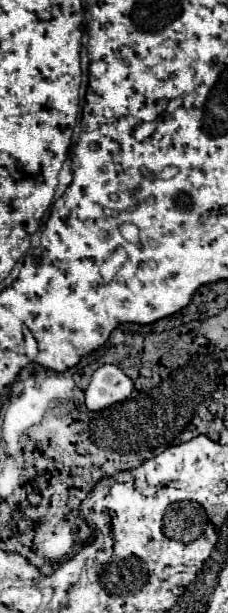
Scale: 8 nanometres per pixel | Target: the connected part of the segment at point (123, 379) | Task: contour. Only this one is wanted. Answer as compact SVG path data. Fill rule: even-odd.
M101 365L95 369L87 387L87 409L99 411L115 401L123 401L133 391L133 379L117 365Z

